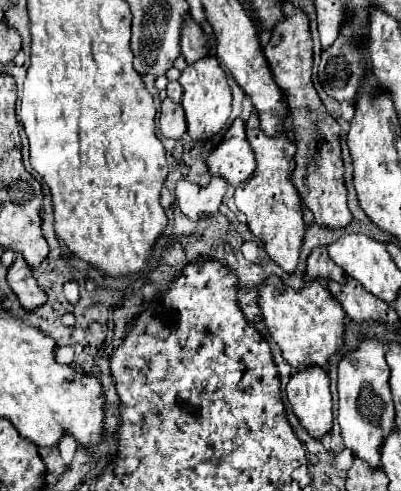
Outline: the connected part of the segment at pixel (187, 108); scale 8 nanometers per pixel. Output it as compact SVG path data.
M208 54L206 58L198 60L196 64L190 64L182 76L180 84L184 88L182 96L182 108L186 112L186 122L188 122L188 134L194 142L206 142L212 140L228 122L230 110L232 110L232 92L226 80L224 70L218 64L218 58Z

